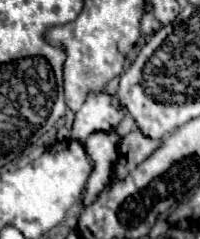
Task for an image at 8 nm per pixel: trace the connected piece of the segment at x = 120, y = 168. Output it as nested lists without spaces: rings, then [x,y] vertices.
[[[132,129],[120,141],[118,161],[114,165],[114,177],[124,179],[134,169],[134,165],[148,159],[160,145],[162,145],[162,139],[152,139],[148,135],[142,135],[142,131]]]

